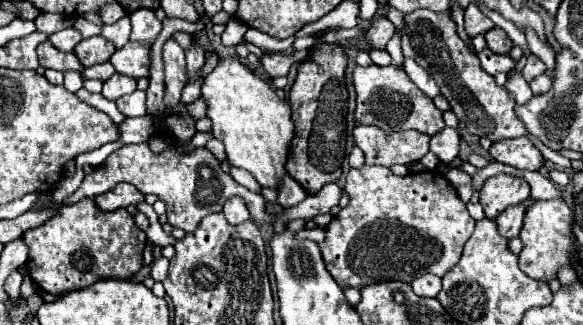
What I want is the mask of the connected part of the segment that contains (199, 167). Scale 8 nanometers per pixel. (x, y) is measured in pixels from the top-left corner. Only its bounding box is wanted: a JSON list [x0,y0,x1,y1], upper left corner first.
[59,142,275,232]

